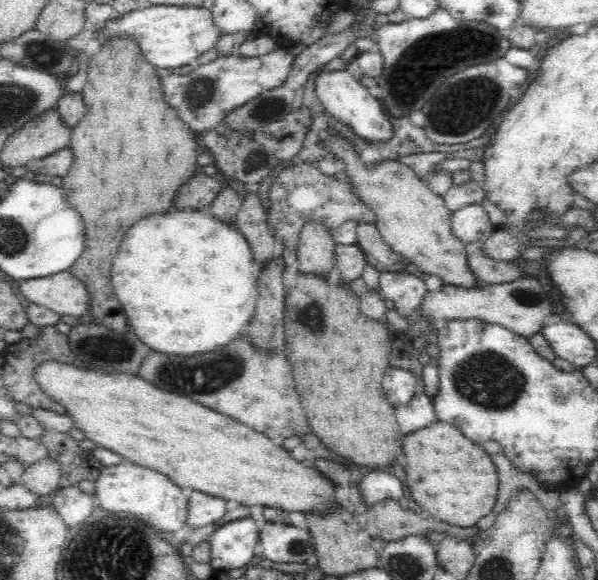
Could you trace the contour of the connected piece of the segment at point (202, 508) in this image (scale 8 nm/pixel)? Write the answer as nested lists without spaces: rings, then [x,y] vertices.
[[[193,490],[187,501],[187,525],[188,529],[203,527],[205,525],[217,525],[219,519],[225,515],[226,500],[220,497],[210,496],[201,491]]]

